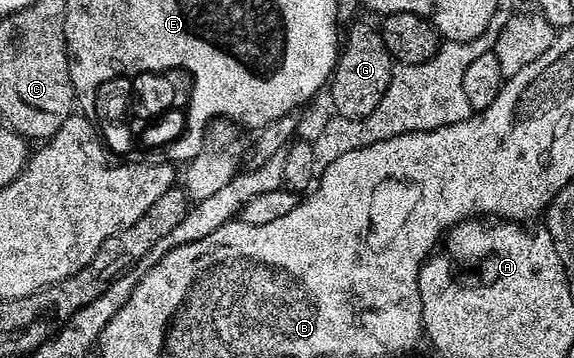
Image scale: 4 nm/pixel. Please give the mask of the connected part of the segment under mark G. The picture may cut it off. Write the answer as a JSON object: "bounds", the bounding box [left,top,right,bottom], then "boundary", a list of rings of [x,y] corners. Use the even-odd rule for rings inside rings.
{"bounds":[328,23,396,119],"boundary":[[[354,23],[350,32],[345,32],[344,42],[340,47],[338,63],[328,80],[330,99],[339,116],[344,119],[363,119],[368,117],[380,105],[394,75],[396,64],[384,45],[384,37],[377,26],[370,23]]]}

